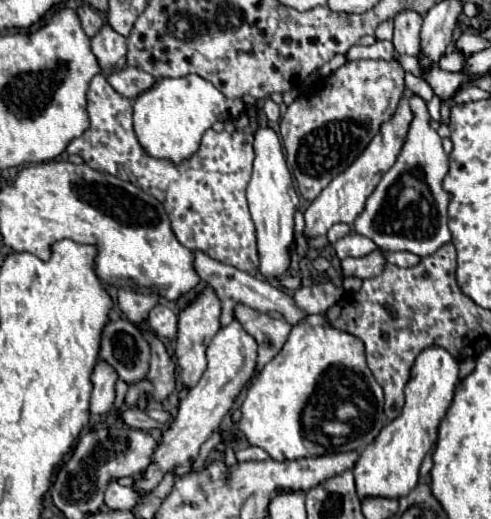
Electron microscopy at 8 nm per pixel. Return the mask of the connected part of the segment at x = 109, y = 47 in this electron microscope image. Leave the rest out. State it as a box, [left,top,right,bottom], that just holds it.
[91,25,127,75]

